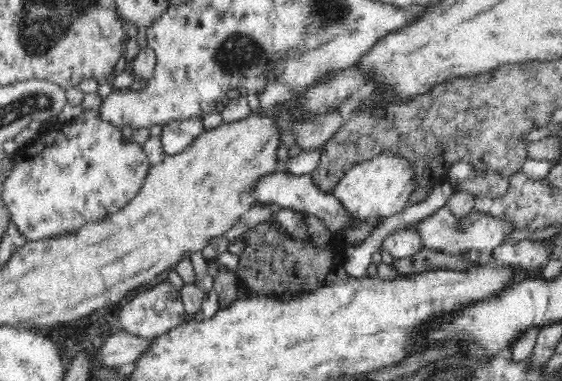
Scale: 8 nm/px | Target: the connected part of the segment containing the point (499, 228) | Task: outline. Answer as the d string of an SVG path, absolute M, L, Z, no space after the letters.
M447 204L406 227L411 228L419 236L423 248L442 252L454 258L462 252L467 253L468 250L476 250L481 256L487 257L498 246L508 243L508 238L516 232L514 221L510 221L506 217L496 217L488 212L478 211L478 209L474 208L458 219L456 214L448 209Z

